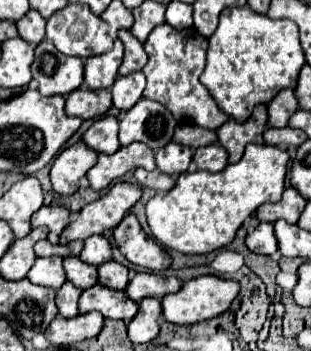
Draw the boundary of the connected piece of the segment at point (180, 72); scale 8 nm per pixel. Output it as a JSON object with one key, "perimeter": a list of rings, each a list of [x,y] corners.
{"perimeter":[[[169,24],[155,26],[155,30],[149,34],[145,42],[145,52],[149,56],[149,62],[143,68],[143,74],[147,78],[147,88],[143,92],[145,98],[153,98],[161,102],[177,122],[193,122],[197,126],[205,126],[209,130],[217,130],[223,126],[229,116],[219,110],[219,106],[213,102],[211,94],[205,90],[205,86],[199,82],[199,76],[205,66],[205,52],[207,52],[207,38],[201,38],[195,28],[175,30]]]}

